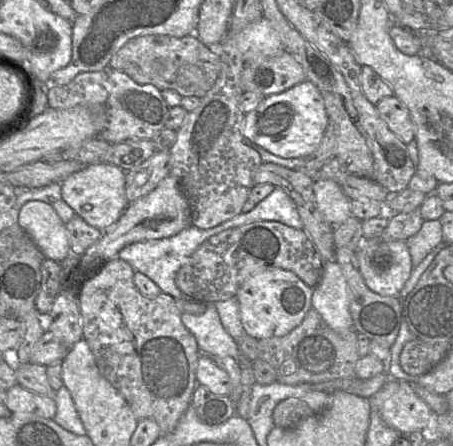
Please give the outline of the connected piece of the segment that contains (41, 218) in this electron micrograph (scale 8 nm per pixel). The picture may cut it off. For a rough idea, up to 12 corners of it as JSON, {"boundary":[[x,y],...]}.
{"boundary":[[23,204],[20,226],[44,258],[61,262],[69,235],[53,207]]}

